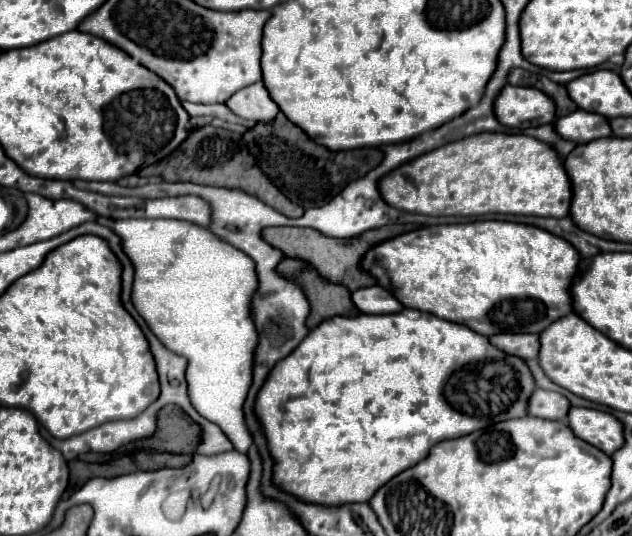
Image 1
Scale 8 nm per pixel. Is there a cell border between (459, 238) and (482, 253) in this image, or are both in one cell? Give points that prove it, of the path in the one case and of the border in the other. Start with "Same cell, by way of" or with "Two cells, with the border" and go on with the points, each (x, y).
Same cell, by way of (468, 253)

